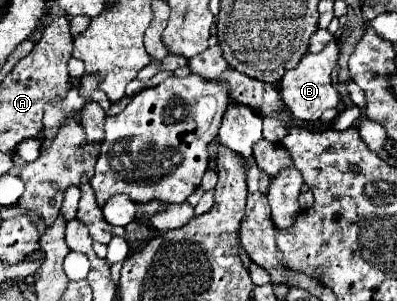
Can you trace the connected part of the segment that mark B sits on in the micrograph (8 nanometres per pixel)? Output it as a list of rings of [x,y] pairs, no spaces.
[[[333,41],[325,45],[325,49],[317,55],[307,53],[297,69],[285,73],[285,77],[279,83],[279,93],[281,93],[281,101],[285,103],[285,107],[291,111],[295,119],[317,121],[323,115],[323,111],[339,107],[339,95],[331,85],[331,69],[335,67],[337,57],[339,57],[339,43]]]

